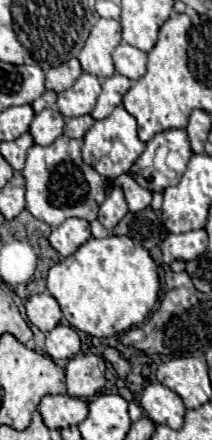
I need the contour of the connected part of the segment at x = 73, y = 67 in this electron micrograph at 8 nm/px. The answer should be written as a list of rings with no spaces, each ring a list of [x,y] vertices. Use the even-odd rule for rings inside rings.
[[[71,58],[69,62],[57,66],[57,68],[51,68],[47,72],[47,78],[45,78],[45,88],[47,90],[53,90],[53,92],[63,92],[67,88],[71,88],[71,84],[75,84],[75,80],[81,76],[81,64],[77,58]]]

